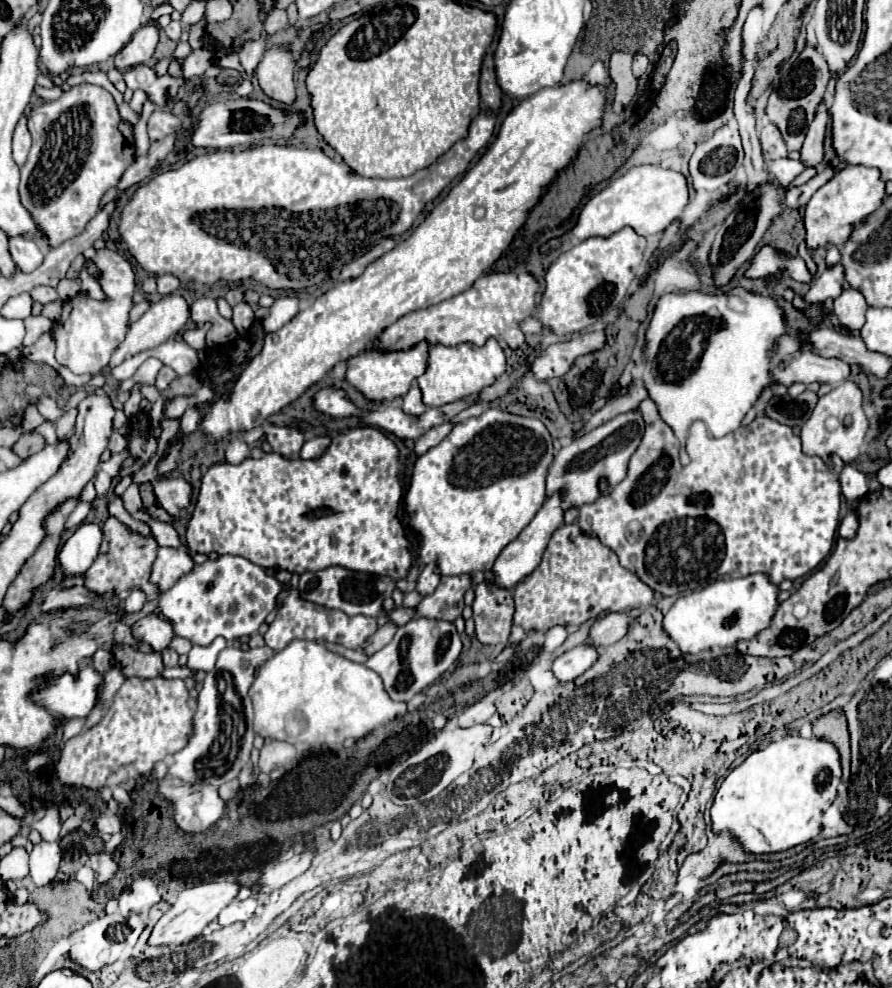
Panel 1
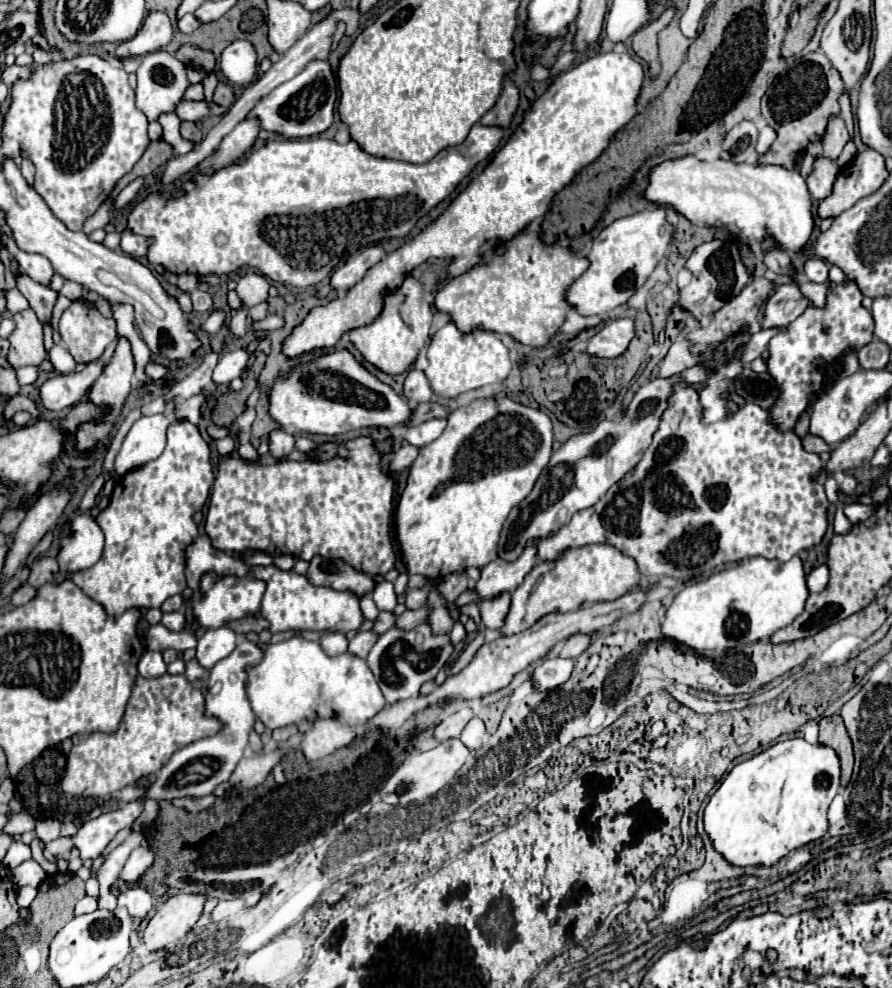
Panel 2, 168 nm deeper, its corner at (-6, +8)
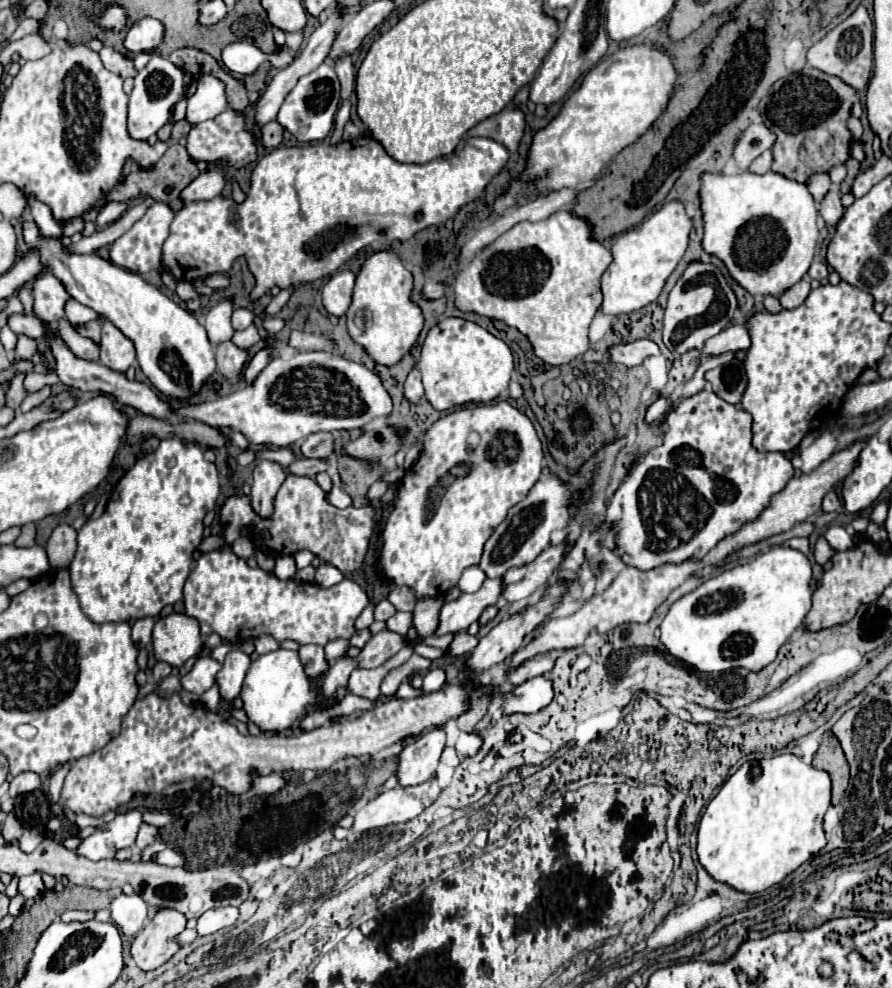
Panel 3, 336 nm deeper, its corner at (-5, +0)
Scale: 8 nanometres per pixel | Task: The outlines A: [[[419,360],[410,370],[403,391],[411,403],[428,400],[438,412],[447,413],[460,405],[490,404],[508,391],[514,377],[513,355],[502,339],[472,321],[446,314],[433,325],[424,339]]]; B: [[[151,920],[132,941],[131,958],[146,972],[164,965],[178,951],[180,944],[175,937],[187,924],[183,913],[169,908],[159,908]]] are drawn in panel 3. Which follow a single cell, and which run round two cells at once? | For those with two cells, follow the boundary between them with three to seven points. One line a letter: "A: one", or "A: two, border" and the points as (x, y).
A: two, border (416, 365), (420, 373), (424, 398)
B: one

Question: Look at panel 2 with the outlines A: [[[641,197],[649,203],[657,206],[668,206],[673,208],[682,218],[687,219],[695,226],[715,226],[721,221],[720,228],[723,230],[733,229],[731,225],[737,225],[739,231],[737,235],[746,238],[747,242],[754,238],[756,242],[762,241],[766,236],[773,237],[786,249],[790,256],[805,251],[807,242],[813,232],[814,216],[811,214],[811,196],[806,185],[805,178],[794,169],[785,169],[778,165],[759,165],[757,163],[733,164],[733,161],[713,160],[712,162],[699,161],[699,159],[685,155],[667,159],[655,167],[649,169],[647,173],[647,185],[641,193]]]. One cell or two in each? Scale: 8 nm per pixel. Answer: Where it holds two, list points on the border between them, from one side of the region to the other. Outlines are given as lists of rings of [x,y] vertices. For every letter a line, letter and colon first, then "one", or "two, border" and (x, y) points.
A: one

